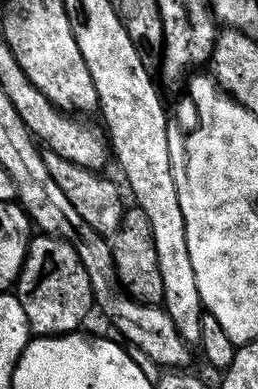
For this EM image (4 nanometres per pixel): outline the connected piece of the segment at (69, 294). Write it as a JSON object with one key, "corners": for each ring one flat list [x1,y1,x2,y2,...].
{"corners":[[38,234,31,239,30,249,22,267,22,273,16,285,16,295,20,306,24,306,24,314,28,314,31,333,35,337,68,336,79,331,78,328,95,311,92,282,88,282,88,270,84,270,84,262,80,262,80,254,72,250,72,246,55,236]]}

